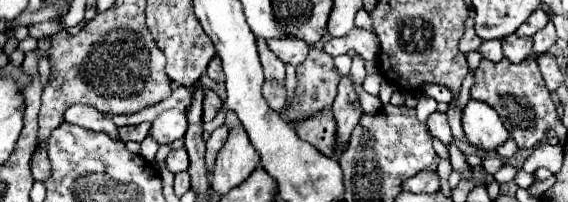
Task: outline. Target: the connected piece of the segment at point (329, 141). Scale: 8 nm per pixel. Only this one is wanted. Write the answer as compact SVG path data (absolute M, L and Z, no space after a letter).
M324 110L324 114L316 114L316 118L308 118L308 122L296 122L294 128L302 140L310 142L324 156L334 156L338 136L332 110Z

